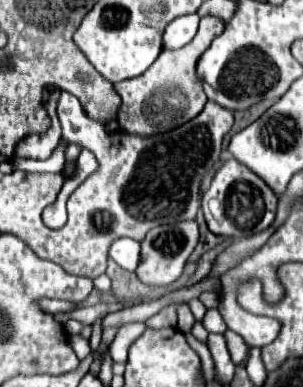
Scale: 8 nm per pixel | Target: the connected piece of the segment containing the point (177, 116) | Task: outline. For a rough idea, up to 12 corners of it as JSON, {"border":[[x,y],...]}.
{"border":[[202,17],[196,37],[164,49],[146,73],[114,83],[120,129],[156,135],[208,101],[196,63],[224,31]]}

